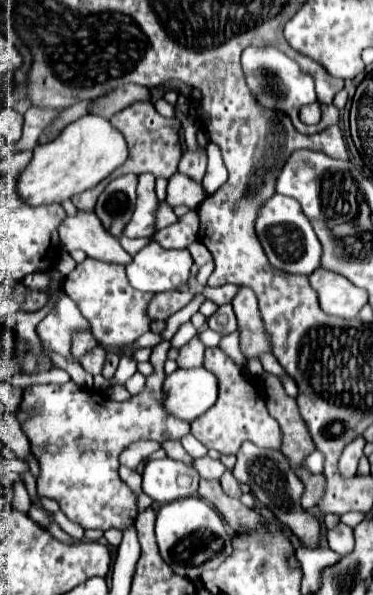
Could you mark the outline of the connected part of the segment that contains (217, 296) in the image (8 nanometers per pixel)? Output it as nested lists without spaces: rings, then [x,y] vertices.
[[[223,285],[223,287],[203,287],[203,295],[211,301],[215,301],[217,305],[225,305],[233,301],[233,295],[237,295],[239,287],[237,285]]]

